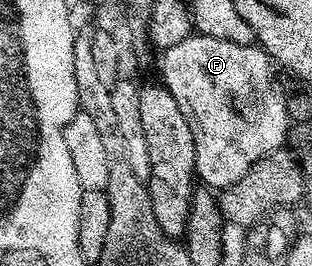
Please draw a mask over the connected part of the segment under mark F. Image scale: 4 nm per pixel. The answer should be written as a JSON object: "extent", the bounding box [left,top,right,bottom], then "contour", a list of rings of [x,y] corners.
{"extent":[159,34,291,190],"contour":[[[192,34],[184,38],[183,42],[178,42],[175,46],[164,49],[159,56],[159,64],[161,60],[161,76],[165,89],[167,89],[175,98],[175,102],[179,102],[179,110],[183,110],[183,118],[187,118],[187,126],[191,126],[191,134],[195,140],[195,166],[197,167],[197,176],[202,185],[208,186],[213,190],[224,190],[230,188],[235,182],[239,182],[239,178],[243,178],[243,174],[247,174],[247,170],[255,162],[259,162],[259,158],[263,158],[267,154],[274,152],[276,148],[282,147],[286,143],[287,137],[290,135],[291,121],[287,114],[287,106],[282,89],[277,88],[277,84],[273,81],[274,61],[269,59],[264,48],[256,43],[247,45],[239,45],[233,41],[223,41],[219,38],[209,37],[200,34]]]}

